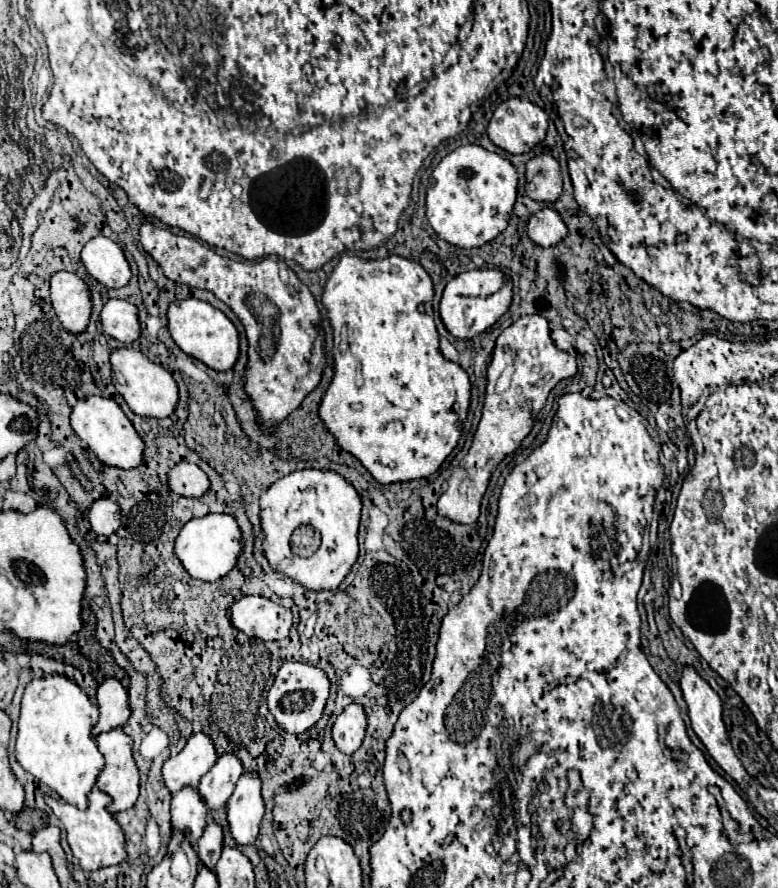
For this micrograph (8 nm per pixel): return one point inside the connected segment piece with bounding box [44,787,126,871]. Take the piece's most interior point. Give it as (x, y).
(94, 836)

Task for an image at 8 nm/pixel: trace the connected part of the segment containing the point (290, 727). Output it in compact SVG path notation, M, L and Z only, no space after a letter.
M284 663L274 677L274 685L268 691L266 703L280 729L284 729L286 733L302 733L320 719L328 693L330 681L322 669L308 663Z

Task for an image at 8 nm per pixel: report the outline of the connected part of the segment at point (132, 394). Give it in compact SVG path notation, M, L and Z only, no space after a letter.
M126 347L112 351L110 365L112 365L112 381L114 381L116 391L124 397L126 405L136 415L164 419L174 413L174 407L178 403L178 387L172 375L164 367L148 361L148 357L142 351L126 349Z

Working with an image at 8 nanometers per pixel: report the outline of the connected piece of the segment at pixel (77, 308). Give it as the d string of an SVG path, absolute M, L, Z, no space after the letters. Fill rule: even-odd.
M58 271L50 277L50 299L56 317L68 333L82 333L90 321L92 301L86 283L68 271Z

